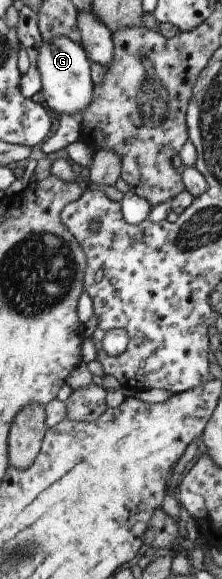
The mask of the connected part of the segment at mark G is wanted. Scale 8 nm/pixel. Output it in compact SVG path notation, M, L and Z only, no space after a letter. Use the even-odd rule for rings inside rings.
M55 36L51 42L43 42L37 50L37 72L41 81L41 94L47 106L55 114L69 114L78 116L81 110L86 110L91 102L92 80L90 77L90 60L82 46L65 38Z

